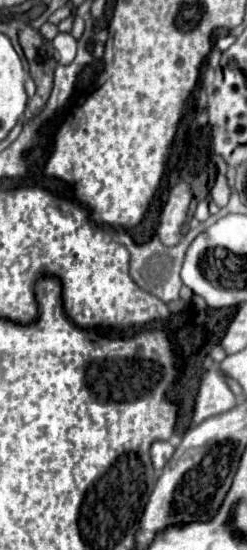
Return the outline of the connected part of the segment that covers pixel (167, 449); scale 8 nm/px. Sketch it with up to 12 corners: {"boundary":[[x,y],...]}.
{"boundary":[[169,442],[151,446],[155,470],[161,470],[173,456],[175,448]]}

